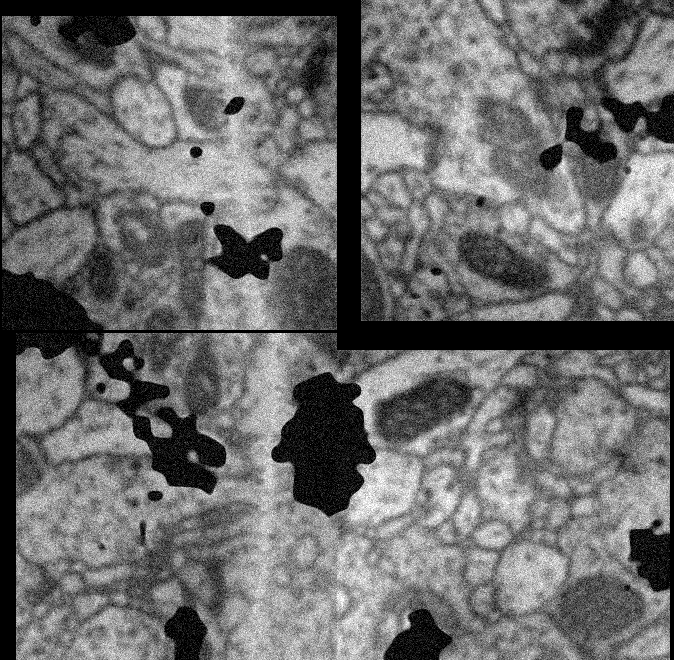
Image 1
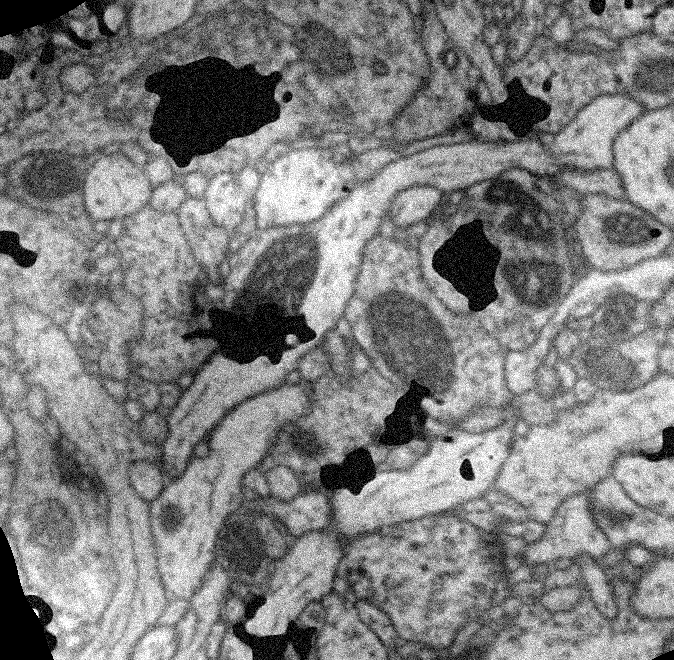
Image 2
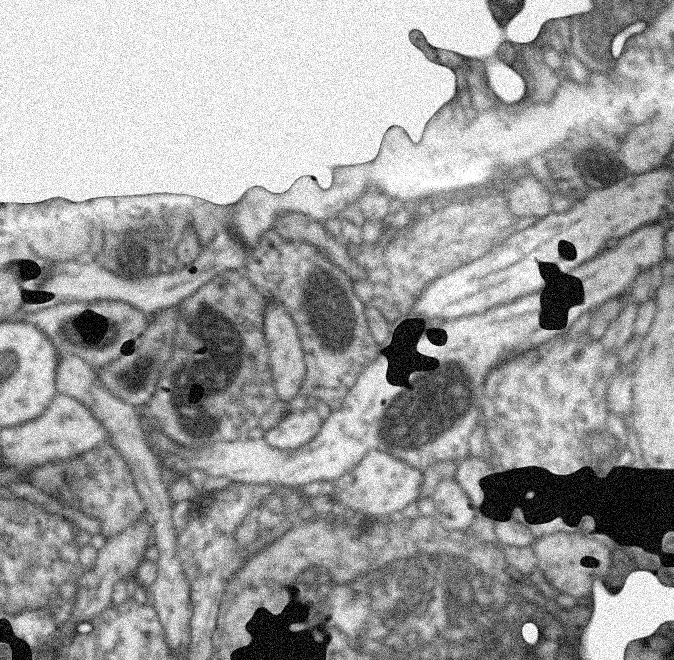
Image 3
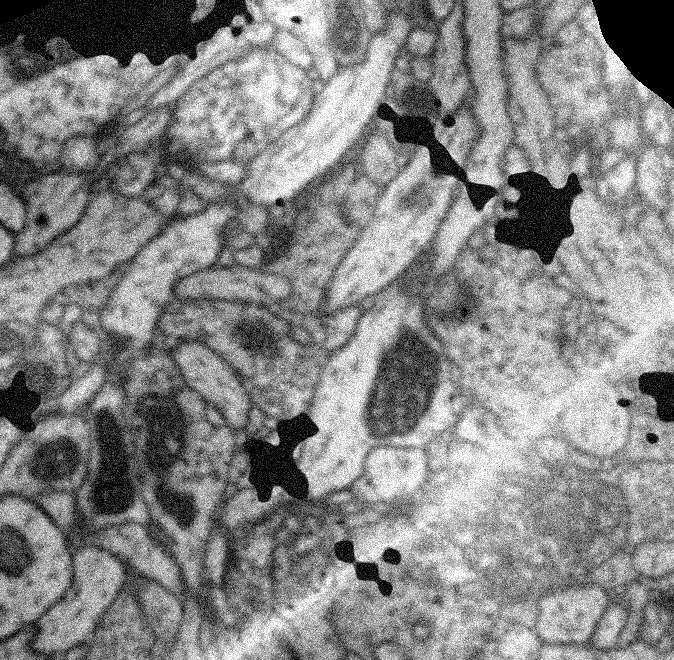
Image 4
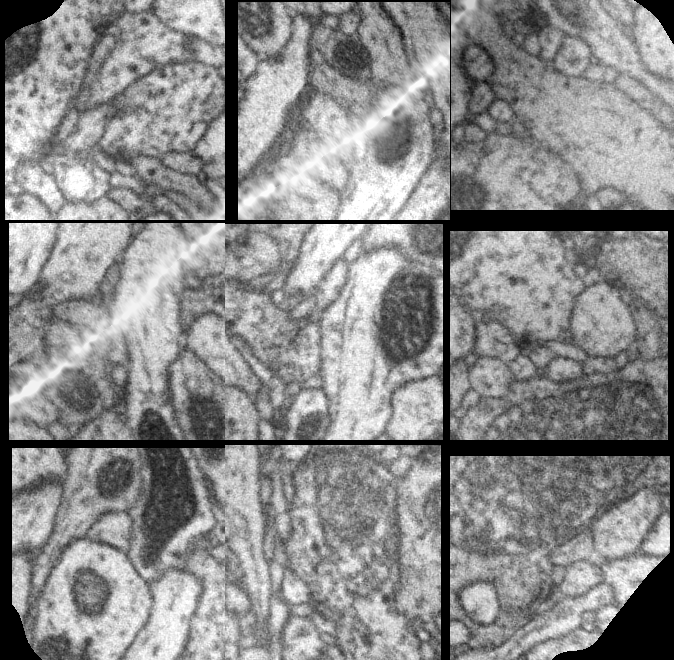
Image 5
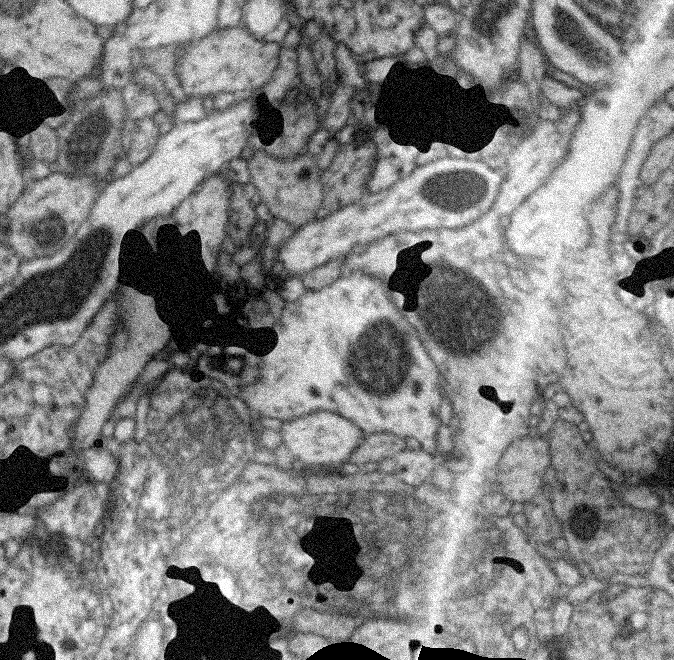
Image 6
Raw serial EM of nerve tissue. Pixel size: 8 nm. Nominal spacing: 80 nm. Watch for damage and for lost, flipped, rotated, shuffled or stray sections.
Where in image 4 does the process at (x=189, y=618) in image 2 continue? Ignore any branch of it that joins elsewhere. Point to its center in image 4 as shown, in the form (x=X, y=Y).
(x=450, y=82)

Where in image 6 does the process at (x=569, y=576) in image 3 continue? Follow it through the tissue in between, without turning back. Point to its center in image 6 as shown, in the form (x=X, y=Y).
(x=524, y=465)

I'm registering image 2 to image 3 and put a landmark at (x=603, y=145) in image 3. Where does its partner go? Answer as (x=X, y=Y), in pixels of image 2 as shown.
(x=243, y=578)

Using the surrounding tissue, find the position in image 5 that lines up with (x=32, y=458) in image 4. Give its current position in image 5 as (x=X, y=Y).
(x=91, y=491)

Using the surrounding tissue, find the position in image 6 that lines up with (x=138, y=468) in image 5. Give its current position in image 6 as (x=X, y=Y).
(x=63, y=249)

